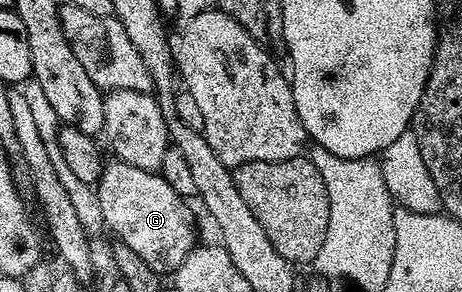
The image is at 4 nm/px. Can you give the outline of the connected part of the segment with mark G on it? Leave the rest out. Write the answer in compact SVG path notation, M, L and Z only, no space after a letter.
M111 160L104 165L94 192L101 204L104 227L112 230L118 241L133 248L133 252L160 276L174 275L197 245L192 203L173 192L162 174Z

